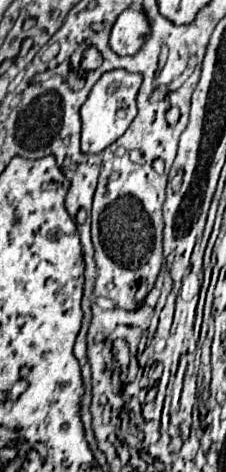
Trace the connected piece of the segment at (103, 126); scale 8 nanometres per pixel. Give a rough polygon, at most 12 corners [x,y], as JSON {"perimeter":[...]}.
{"perimeter":[[106,71],[80,109],[82,153],[112,145],[136,117],[140,73]]}

